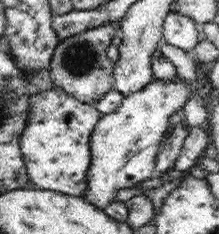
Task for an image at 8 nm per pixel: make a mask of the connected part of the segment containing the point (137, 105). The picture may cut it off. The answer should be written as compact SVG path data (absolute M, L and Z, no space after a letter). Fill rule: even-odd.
M179 76L168 83L156 82L154 78L142 90L125 96L116 111L102 114L89 141L91 160L85 180L86 190L80 198L94 208L105 210L116 201L116 194L121 190L155 177L156 158L172 128L170 118L192 98L192 92L192 84Z

